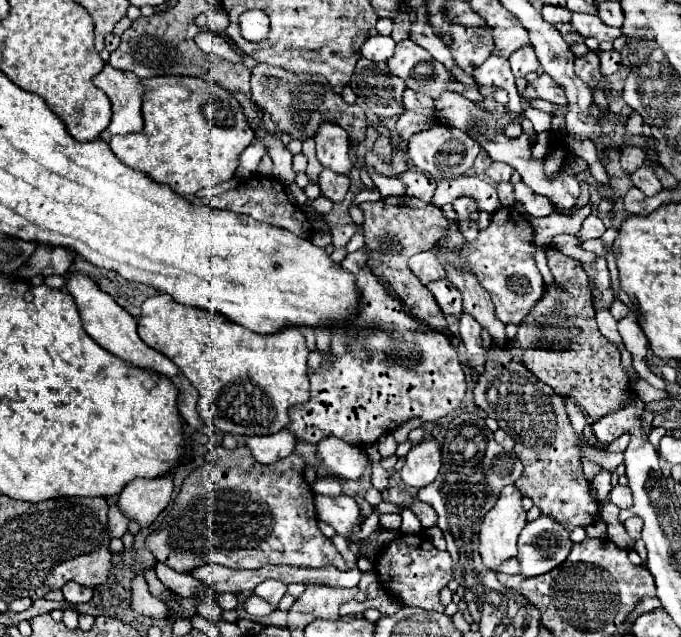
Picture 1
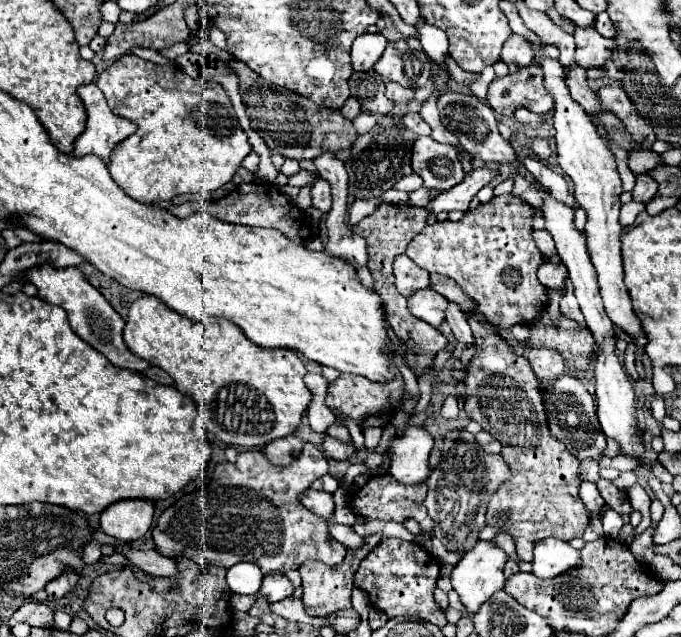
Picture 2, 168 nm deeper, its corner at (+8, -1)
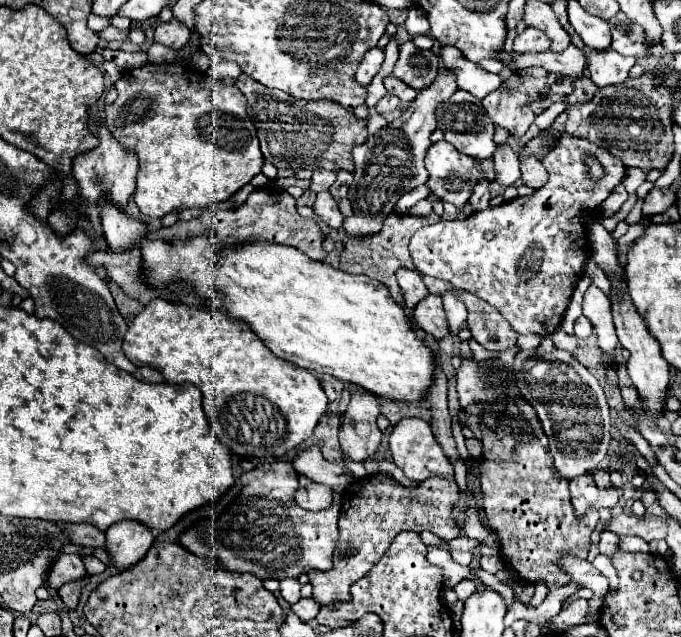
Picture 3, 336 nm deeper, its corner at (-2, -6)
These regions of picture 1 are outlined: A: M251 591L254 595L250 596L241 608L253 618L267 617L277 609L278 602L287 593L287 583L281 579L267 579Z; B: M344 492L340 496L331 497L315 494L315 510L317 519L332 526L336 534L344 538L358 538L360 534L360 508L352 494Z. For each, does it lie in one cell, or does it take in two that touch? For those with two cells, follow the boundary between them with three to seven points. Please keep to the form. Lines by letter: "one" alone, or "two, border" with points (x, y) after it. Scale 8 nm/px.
A: two, border (254, 595), (262, 597), (275, 608)
B: one

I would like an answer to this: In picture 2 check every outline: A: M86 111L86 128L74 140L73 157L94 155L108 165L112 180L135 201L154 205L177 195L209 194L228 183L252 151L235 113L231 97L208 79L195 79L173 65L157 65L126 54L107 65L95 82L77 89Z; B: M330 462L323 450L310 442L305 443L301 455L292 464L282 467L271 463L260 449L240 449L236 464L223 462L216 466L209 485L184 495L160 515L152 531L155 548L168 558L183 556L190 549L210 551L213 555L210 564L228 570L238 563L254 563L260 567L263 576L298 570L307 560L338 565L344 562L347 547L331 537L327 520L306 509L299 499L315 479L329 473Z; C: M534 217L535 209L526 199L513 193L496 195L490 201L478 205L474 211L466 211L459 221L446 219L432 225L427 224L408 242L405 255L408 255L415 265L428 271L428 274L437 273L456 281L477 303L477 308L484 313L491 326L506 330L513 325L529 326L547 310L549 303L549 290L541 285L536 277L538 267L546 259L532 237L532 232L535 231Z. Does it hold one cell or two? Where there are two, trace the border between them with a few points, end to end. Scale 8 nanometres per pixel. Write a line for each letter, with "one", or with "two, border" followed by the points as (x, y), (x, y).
A: two, border (95, 81), (109, 108), (119, 116), (129, 120), (136, 128), (113, 149), (108, 164)
B: one
C: one

